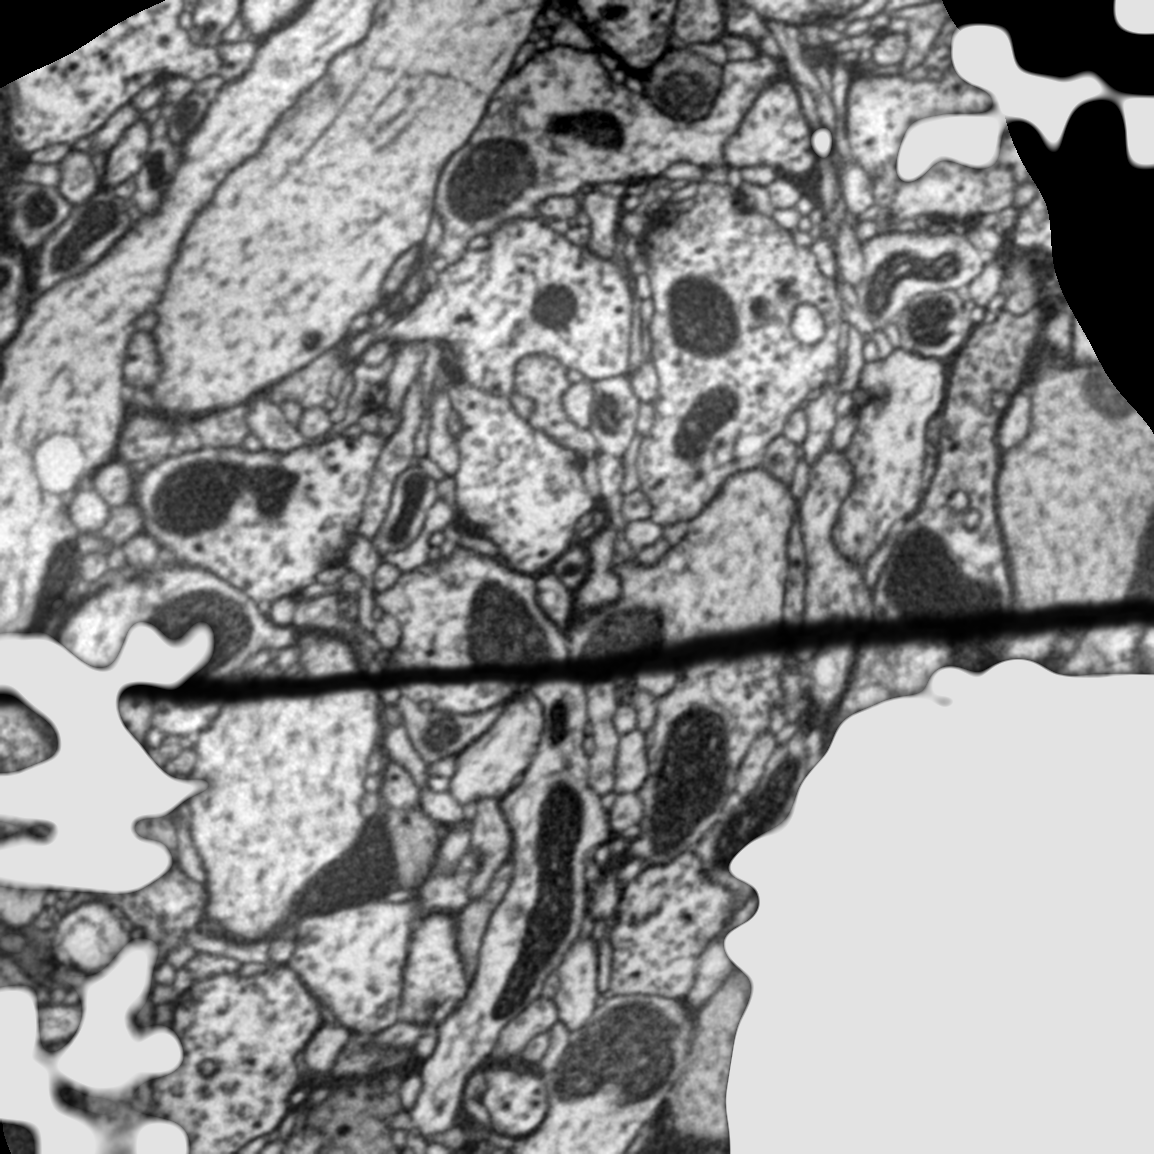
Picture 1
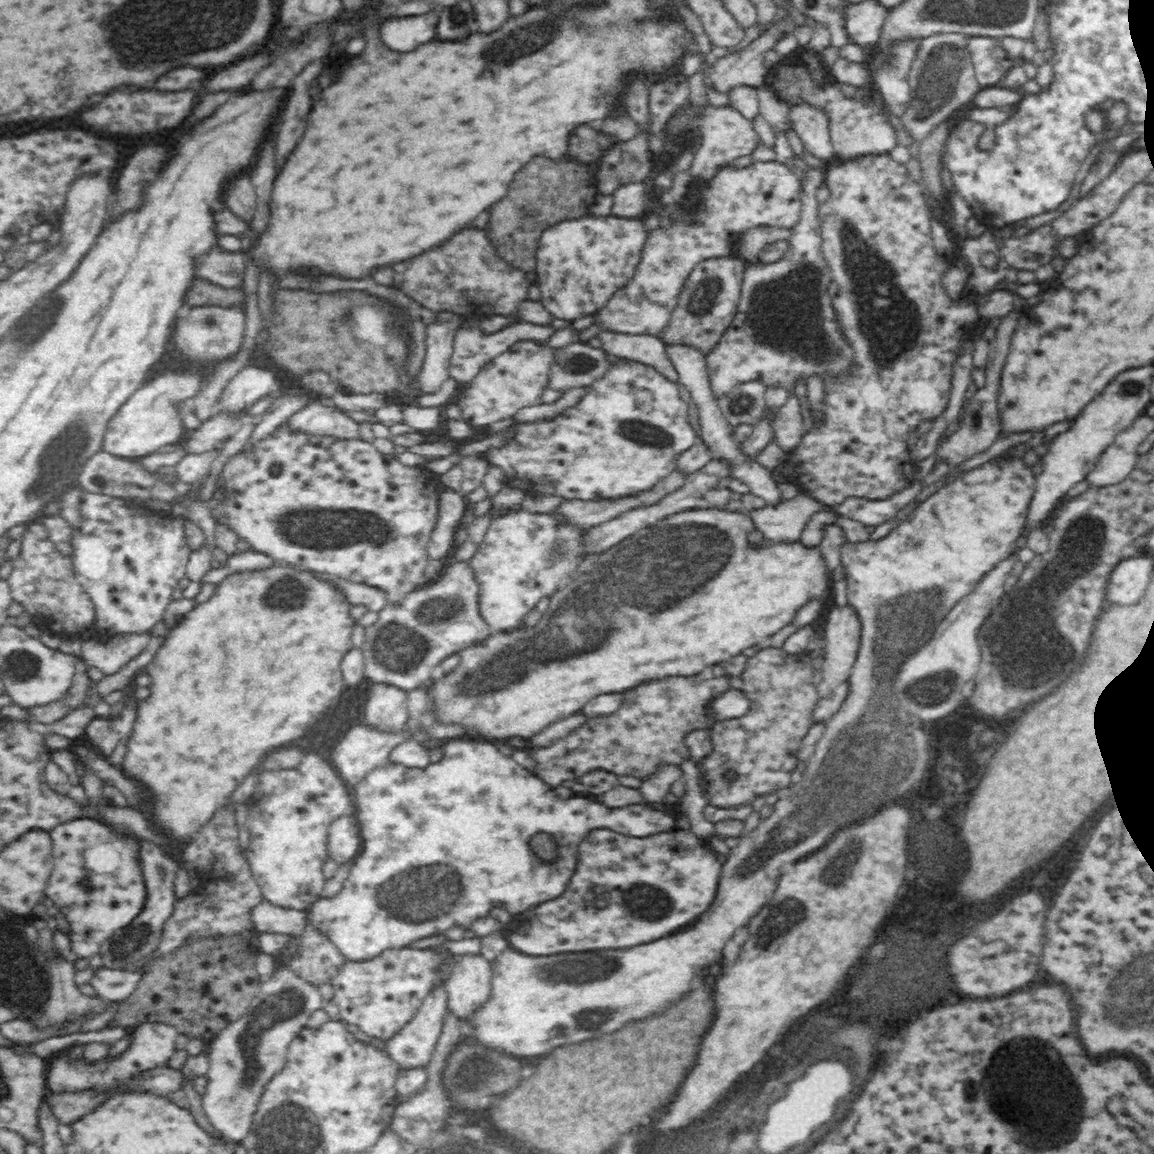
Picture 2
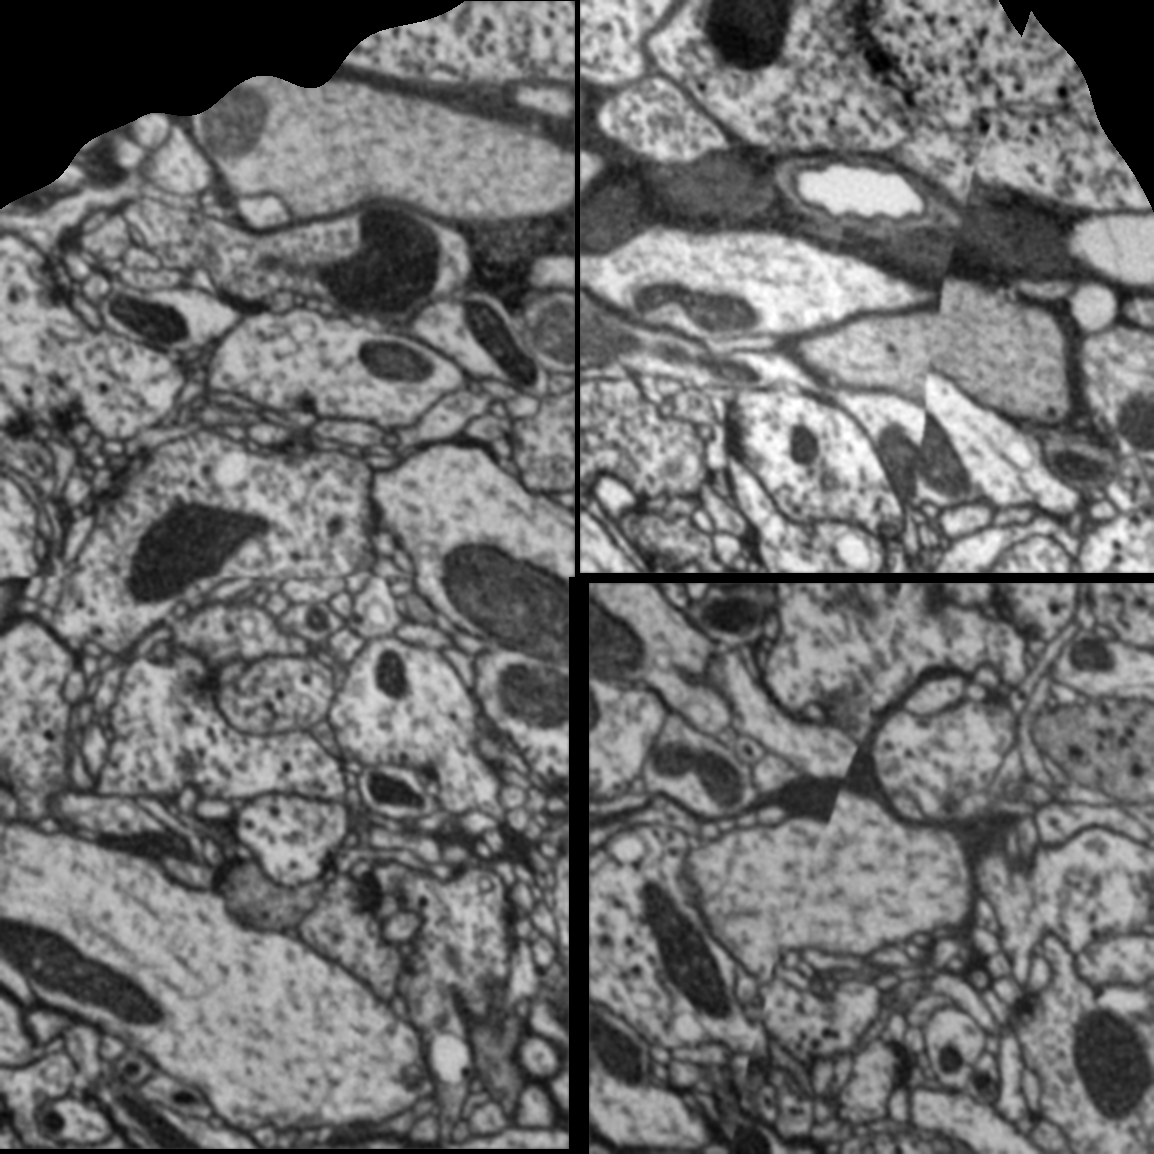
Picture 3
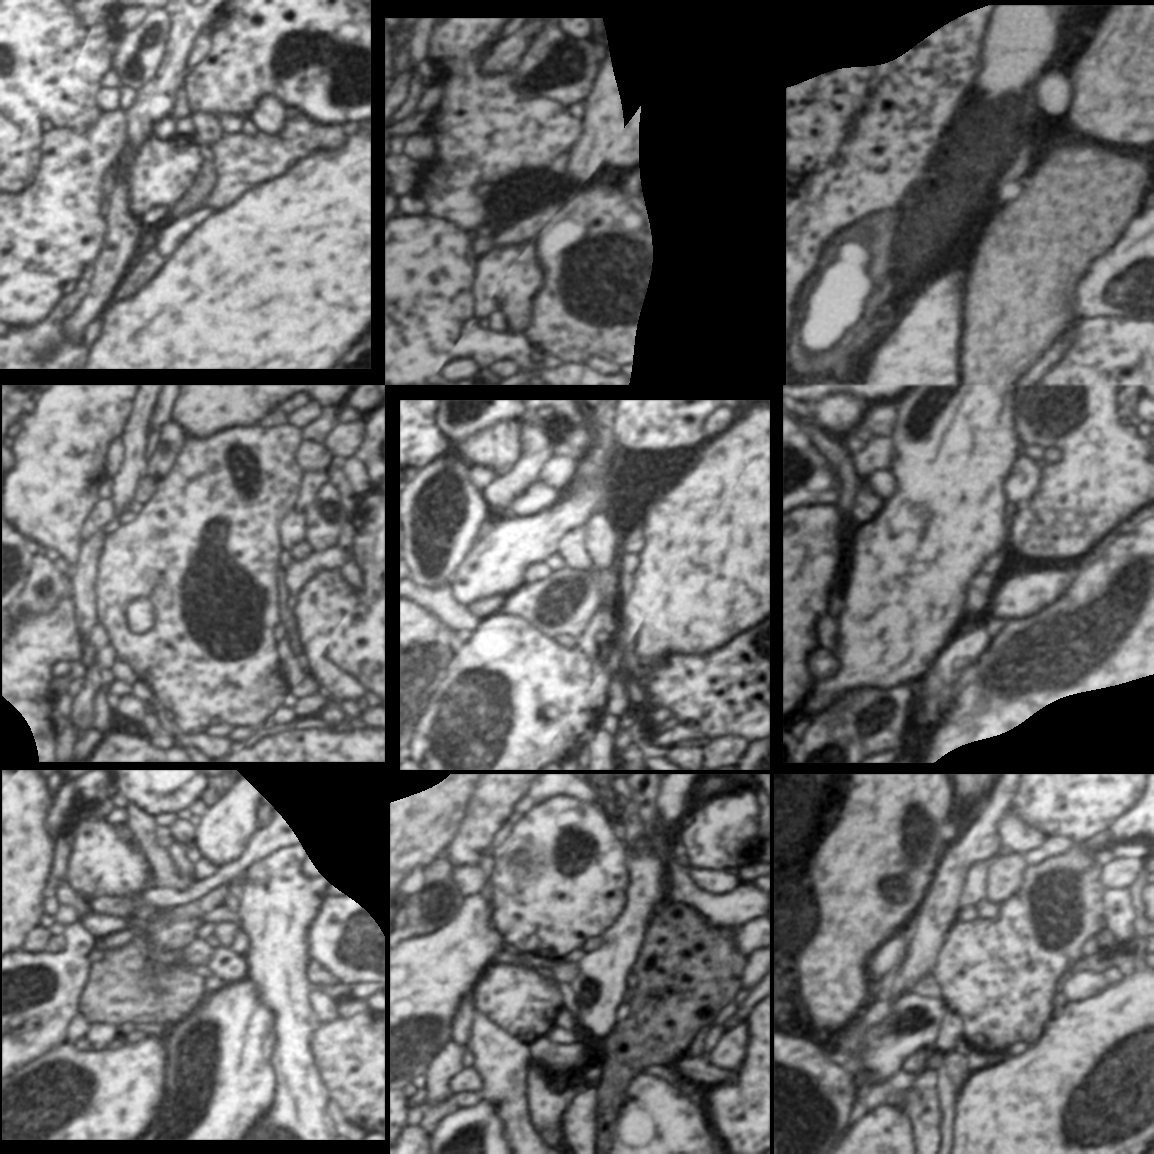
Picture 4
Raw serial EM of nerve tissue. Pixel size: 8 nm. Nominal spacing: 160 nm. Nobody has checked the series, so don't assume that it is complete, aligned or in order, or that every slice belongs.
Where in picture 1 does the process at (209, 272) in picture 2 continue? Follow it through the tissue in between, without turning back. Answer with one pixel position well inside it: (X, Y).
(124, 522)

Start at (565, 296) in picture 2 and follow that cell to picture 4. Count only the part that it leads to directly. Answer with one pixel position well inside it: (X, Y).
(164, 169)

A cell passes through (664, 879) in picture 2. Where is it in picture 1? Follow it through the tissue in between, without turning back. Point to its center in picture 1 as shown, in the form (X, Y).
(668, 915)

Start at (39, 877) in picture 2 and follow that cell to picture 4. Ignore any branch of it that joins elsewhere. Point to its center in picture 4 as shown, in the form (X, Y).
(515, 275)

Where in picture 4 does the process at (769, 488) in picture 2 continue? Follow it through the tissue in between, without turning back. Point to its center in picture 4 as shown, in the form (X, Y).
(344, 440)

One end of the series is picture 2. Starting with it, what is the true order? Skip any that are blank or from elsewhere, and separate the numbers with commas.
2, 3, 4, 1

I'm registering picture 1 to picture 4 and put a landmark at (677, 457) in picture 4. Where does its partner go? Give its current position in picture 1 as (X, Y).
(335, 898)

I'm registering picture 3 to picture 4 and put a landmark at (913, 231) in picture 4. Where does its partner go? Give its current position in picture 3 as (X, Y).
(913, 245)

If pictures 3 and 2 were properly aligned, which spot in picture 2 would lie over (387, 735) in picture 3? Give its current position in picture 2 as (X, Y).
(609, 396)

